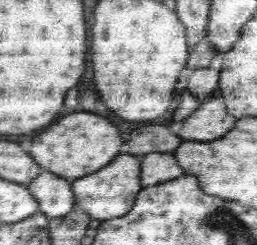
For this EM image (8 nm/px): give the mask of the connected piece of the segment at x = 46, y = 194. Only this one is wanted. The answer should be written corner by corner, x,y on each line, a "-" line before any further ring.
50,171
40,173
26,186
38,200
39,211
49,218
61,218
69,214
76,205
72,185
68,185
66,179
56,177

